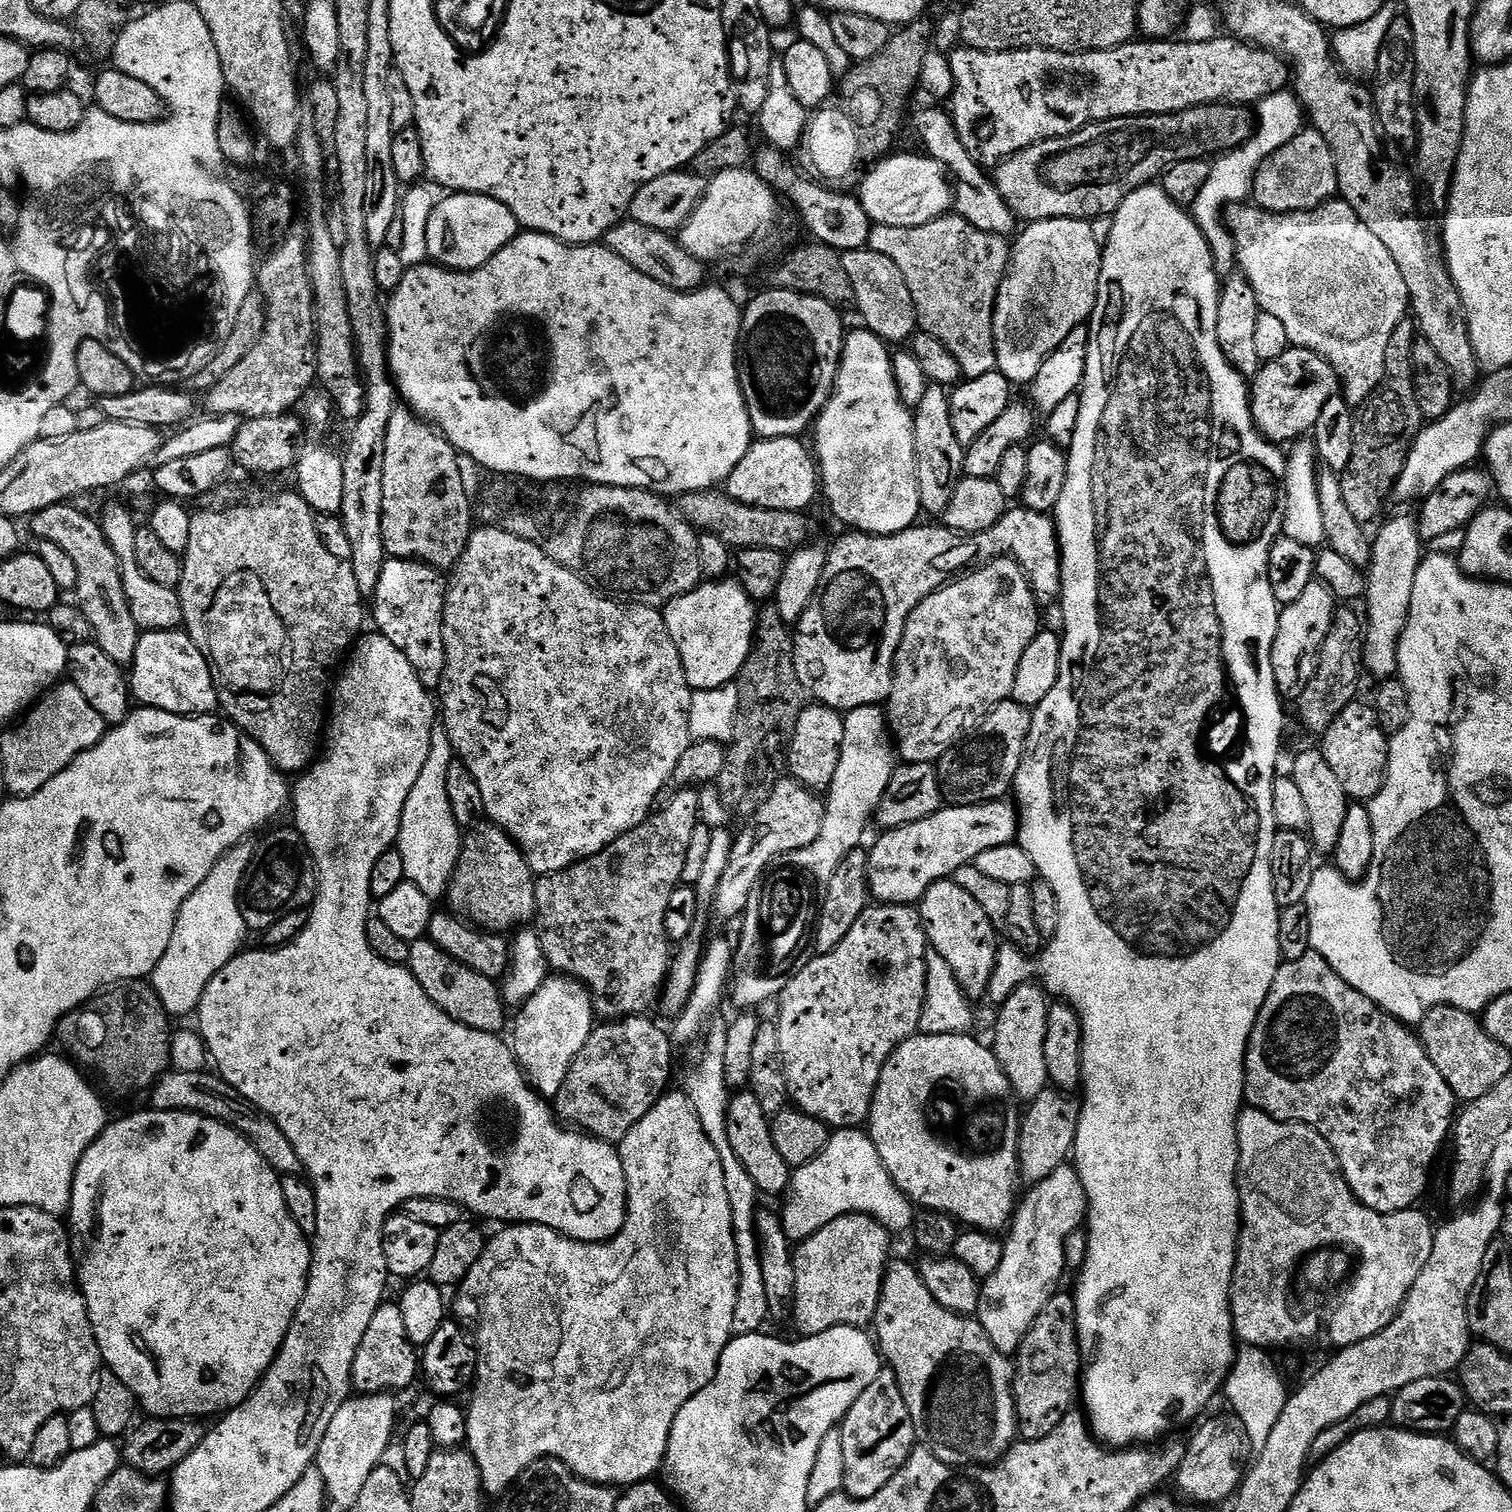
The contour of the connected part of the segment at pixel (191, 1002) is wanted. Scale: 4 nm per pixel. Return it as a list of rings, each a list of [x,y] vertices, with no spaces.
[[[248,842],[231,848],[217,862],[214,870],[210,870],[210,874],[206,874],[206,882],[202,882],[202,886],[198,886],[198,890],[194,890],[194,894],[190,894],[190,898],[186,898],[186,902],[178,914],[174,934],[170,937],[170,946],[166,946],[166,954],[162,954],[158,966],[150,977],[151,986],[158,994],[160,1001],[164,1003],[169,1017],[188,1016],[191,1012],[193,1015],[199,1009],[202,994],[208,983],[214,978],[214,974],[218,974],[218,970],[222,970],[235,956],[239,956],[245,947],[246,925],[240,909],[240,884],[248,874],[253,851],[253,845]]]

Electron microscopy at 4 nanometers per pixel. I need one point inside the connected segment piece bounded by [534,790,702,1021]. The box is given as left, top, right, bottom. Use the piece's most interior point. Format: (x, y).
(602, 921)

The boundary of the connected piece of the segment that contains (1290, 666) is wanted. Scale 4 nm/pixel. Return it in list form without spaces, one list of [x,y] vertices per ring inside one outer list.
[[[1319,582],[1306,586],[1306,591],[1298,598],[1298,602],[1283,605],[1278,622],[1278,634],[1274,638],[1272,665],[1276,690],[1285,701],[1299,701],[1302,690],[1310,683],[1310,678],[1318,670],[1322,642],[1330,630],[1330,622],[1338,607],[1337,597],[1332,595],[1328,587]]]

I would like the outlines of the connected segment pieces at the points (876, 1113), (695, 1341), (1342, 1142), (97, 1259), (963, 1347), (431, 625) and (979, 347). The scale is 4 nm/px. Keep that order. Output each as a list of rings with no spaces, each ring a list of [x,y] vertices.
[[[917,1034],[896,1047],[882,1070],[872,1099],[870,1135],[890,1178],[913,1205],[929,1212],[944,1212],[969,1229],[996,1234],[1009,1227],[1018,1207],[1016,1183],[1022,1180],[1019,1106],[1016,1093],[987,1043],[979,1044],[972,1034]]]
[[[672,1090],[660,1097],[660,1100],[646,1114],[646,1118],[642,1118],[642,1122],[638,1122],[638,1126],[634,1126],[634,1130],[630,1130],[630,1134],[626,1134],[626,1138],[619,1141],[618,1151],[620,1161],[624,1167],[624,1177],[628,1183],[628,1215],[624,1218],[624,1225],[618,1235],[613,1236],[610,1240],[605,1240],[599,1244],[584,1244],[580,1240],[572,1240],[569,1236],[564,1236],[561,1232],[555,1232],[552,1228],[547,1228],[541,1224],[514,1224],[511,1226],[501,1227],[501,1232],[496,1237],[489,1239],[484,1246],[482,1258],[478,1258],[478,1262],[474,1262],[474,1270],[470,1270],[470,1274],[466,1274],[466,1278],[455,1289],[456,1292],[456,1308],[460,1311],[459,1319],[468,1322],[471,1316],[477,1316],[480,1319],[480,1336],[478,1332],[479,1348],[478,1359],[476,1362],[476,1375],[474,1377],[474,1387],[472,1392],[472,1408],[467,1409],[468,1413],[468,1438],[466,1441],[467,1451],[472,1453],[472,1457],[476,1459],[476,1465],[480,1471],[481,1485],[489,1497],[499,1497],[501,1494],[507,1493],[513,1484],[517,1483],[524,1476],[526,1466],[530,1466],[536,1460],[545,1458],[550,1460],[560,1460],[571,1472],[581,1476],[583,1480],[593,1480],[595,1484],[606,1484],[609,1486],[631,1486],[634,1484],[642,1484],[653,1479],[655,1472],[661,1471],[664,1456],[668,1452],[668,1443],[670,1442],[670,1434],[674,1422],[678,1418],[680,1411],[686,1406],[686,1402],[690,1398],[694,1398],[694,1394],[698,1394],[711,1380],[716,1373],[716,1367],[720,1364],[720,1355],[724,1353],[724,1348],[728,1341],[732,1339],[734,1333],[734,1306],[738,1302],[738,1282],[740,1281],[740,1267],[738,1266],[738,1250],[736,1249],[736,1235],[734,1234],[734,1226],[732,1225],[732,1215],[730,1214],[730,1198],[726,1198],[726,1178],[722,1170],[722,1158],[718,1154],[718,1150],[714,1146],[714,1142],[706,1134],[706,1130],[702,1126],[702,1122],[698,1118],[698,1114],[694,1110],[694,1106],[690,1102],[690,1098],[684,1095],[683,1091]]]
[[[1314,951],[1302,954],[1302,958],[1297,960],[1284,960],[1274,978],[1274,986],[1270,986],[1270,994],[1266,994],[1266,1002],[1258,1014],[1252,1036],[1248,1039],[1248,1053],[1244,1056],[1244,1099],[1251,1107],[1267,1112],[1275,1120],[1308,1124],[1315,1132],[1322,1134],[1322,1138],[1330,1142],[1346,1182],[1358,1198],[1358,1202],[1382,1214],[1407,1212],[1419,1205],[1416,1203],[1423,1198],[1424,1191],[1428,1188],[1428,1175],[1432,1172],[1432,1163],[1435,1162],[1436,1155],[1443,1150],[1444,1143],[1447,1140],[1449,1143],[1458,1115],[1457,1098],[1450,1090],[1446,1078],[1438,1074],[1438,1066],[1430,1062],[1419,1035],[1409,1025],[1395,1020],[1389,1012],[1383,1012],[1374,1002],[1370,1002],[1366,994],[1358,994],[1358,990],[1354,990],[1354,986],[1346,983],[1332,969],[1330,962],[1322,958],[1322,954]]]
[[[147,1111],[132,1112],[113,1124],[112,1121],[105,1123],[100,1137],[88,1147],[78,1162],[72,1183],[72,1204],[66,1213],[70,1221],[72,1263],[76,1269],[78,1287],[88,1307],[100,1359],[107,1371],[114,1373],[132,1391],[139,1407],[143,1411],[145,1408],[152,1418],[215,1417],[242,1403],[276,1361],[308,1289],[312,1245],[309,1237],[298,1230],[298,1222],[290,1218],[290,1210],[286,1210],[280,1176],[241,1132],[229,1124],[199,1116],[196,1112]]]
[[[893,1259],[884,1273],[880,1305],[874,1321],[875,1339],[887,1367],[896,1375],[900,1389],[917,1425],[928,1427],[927,1447],[944,1464],[992,1466],[1004,1459],[1018,1440],[1018,1415],[1014,1391],[1014,1364],[999,1352],[984,1333],[979,1319],[960,1316],[943,1308],[926,1290],[917,1265]]]
[[[388,558],[382,566],[382,576],[378,578],[378,590],[370,597],[370,616],[376,619],[375,631],[394,642],[394,646],[406,654],[406,662],[414,666],[418,678],[429,690],[439,689],[444,682],[445,595],[446,576],[441,569],[431,568],[420,560]]]
[[[949,214],[940,216],[934,222],[926,222],[926,226],[903,228],[873,224],[867,248],[890,258],[890,262],[894,262],[898,270],[902,270],[902,278],[906,278],[910,298],[914,298],[919,331],[938,338],[938,342],[957,359],[961,377],[973,380],[982,378],[982,374],[996,371],[994,314],[998,290],[1004,281],[1010,255],[1010,244],[1005,237],[986,234],[986,230],[970,226],[970,222],[962,217]]]

